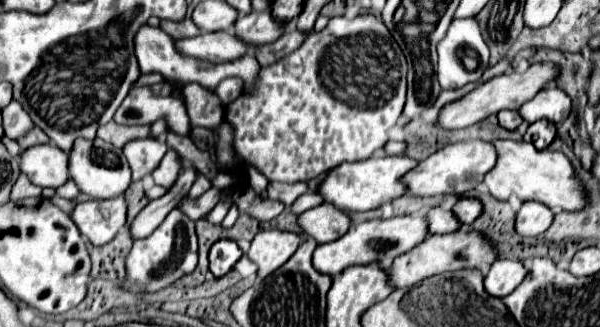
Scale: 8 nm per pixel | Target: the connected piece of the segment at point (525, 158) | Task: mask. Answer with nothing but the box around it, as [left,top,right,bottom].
[484,140,584,214]

